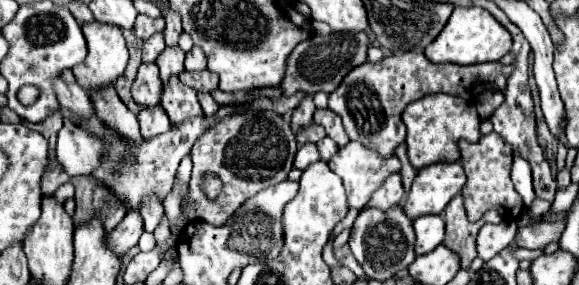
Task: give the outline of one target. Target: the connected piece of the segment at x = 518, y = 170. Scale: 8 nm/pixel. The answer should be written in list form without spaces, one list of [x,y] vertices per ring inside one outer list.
[[[514,154],[514,164],[512,164],[512,182],[516,192],[522,196],[524,206],[530,208],[534,202],[534,190],[532,190],[532,176],[530,176],[530,166],[524,158]]]

